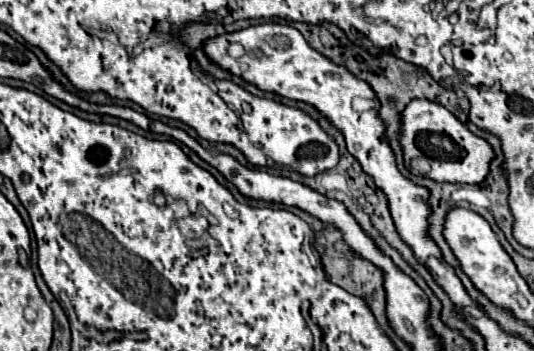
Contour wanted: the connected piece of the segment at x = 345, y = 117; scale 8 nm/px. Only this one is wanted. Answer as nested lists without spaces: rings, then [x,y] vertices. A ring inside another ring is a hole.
[[[260,24],[260,26],[250,26],[246,30],[240,30],[240,32],[224,34],[224,36],[208,40],[204,44],[204,50],[210,56],[210,60],[216,62],[218,66],[230,70],[232,74],[244,78],[250,84],[256,84],[260,90],[276,92],[280,96],[312,104],[336,128],[340,128],[344,138],[346,138],[348,152],[362,164],[362,170],[368,176],[372,176],[376,186],[388,196],[392,220],[394,220],[396,230],[402,236],[402,240],[414,250],[416,258],[428,266],[428,270],[432,272],[436,282],[446,290],[450,299],[454,300],[454,304],[457,306],[475,304],[472,298],[466,294],[458,276],[454,274],[454,268],[444,262],[444,256],[442,256],[442,250],[438,248],[438,244],[428,234],[430,190],[426,190],[424,186],[418,186],[412,180],[408,180],[406,176],[402,176],[402,172],[396,166],[394,150],[386,138],[386,126],[382,126],[378,112],[362,112],[360,114],[352,108],[352,100],[356,96],[362,96],[362,94],[376,96],[372,86],[366,80],[350,74],[350,70],[346,70],[344,66],[334,64],[332,60],[328,60],[326,56],[316,52],[306,42],[306,38],[296,28],[292,28],[288,24]],[[232,44],[242,44],[244,54],[238,58],[230,56]],[[438,260],[442,260],[442,266],[438,266],[440,264]],[[430,262],[434,262],[434,266]]]

